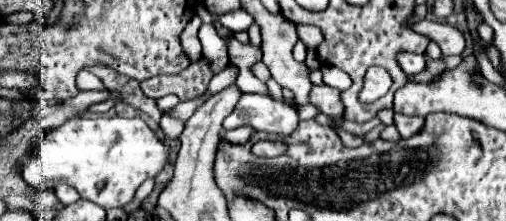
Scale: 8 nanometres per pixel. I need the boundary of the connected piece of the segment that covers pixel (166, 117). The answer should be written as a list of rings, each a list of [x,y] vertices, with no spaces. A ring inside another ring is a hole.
[[[163,111],[163,115],[161,115],[161,129],[165,131],[167,137],[177,139],[183,133],[183,127],[185,127],[185,121],[179,121],[179,119],[171,117],[169,111]]]

